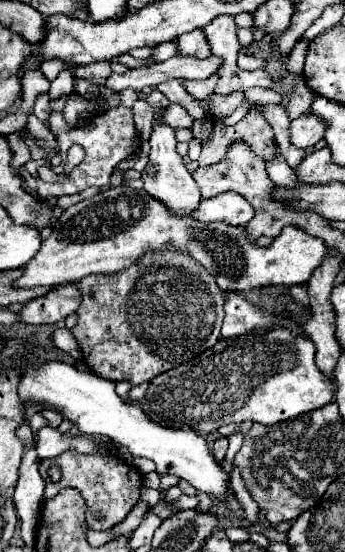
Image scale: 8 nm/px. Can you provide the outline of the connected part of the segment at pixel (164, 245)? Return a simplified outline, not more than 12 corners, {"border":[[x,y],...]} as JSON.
{"border":[[119,186],[67,208],[17,286],[115,274],[169,246],[229,292],[303,284],[321,238],[179,216]]}

